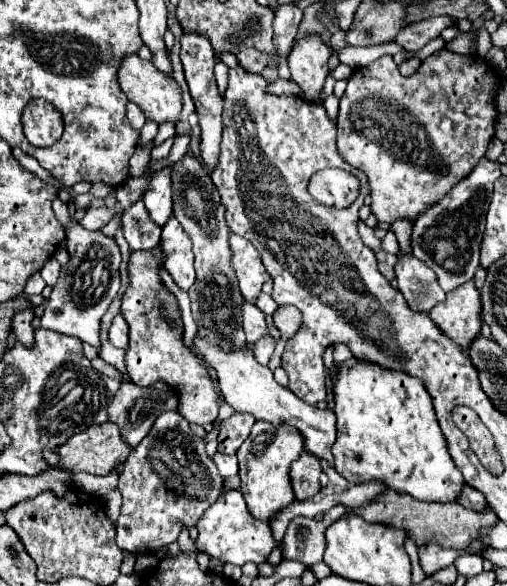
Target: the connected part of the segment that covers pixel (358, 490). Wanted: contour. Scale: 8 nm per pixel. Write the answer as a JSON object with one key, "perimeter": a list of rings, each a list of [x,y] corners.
{"perimeter":[[[321,459],[320,462],[323,471],[328,476],[329,485],[327,485],[327,487],[323,487],[315,497],[311,497],[311,499],[307,499],[307,501],[293,501],[287,509],[279,511],[279,513],[275,515],[275,519],[271,521],[273,537],[275,537],[275,541],[277,541],[277,545],[275,545],[275,549],[277,549],[277,551],[281,551],[281,549],[283,549],[283,547],[279,547],[279,545],[283,545],[283,533],[285,533],[285,529],[287,529],[287,525],[289,525],[289,521],[291,521],[291,519],[295,519],[295,517],[299,517],[299,515],[315,517],[317,513],[325,513],[325,511],[329,511],[329,509],[331,509],[331,507],[335,507],[335,505],[343,505],[345,509],[357,509],[359,505],[367,505],[367,503],[375,501],[377,497],[381,497],[385,491],[389,491],[389,487],[387,487],[383,481],[349,483],[349,481],[347,481],[343,475],[339,475],[339,473],[337,473],[337,471],[327,463],[327,461]]]}

